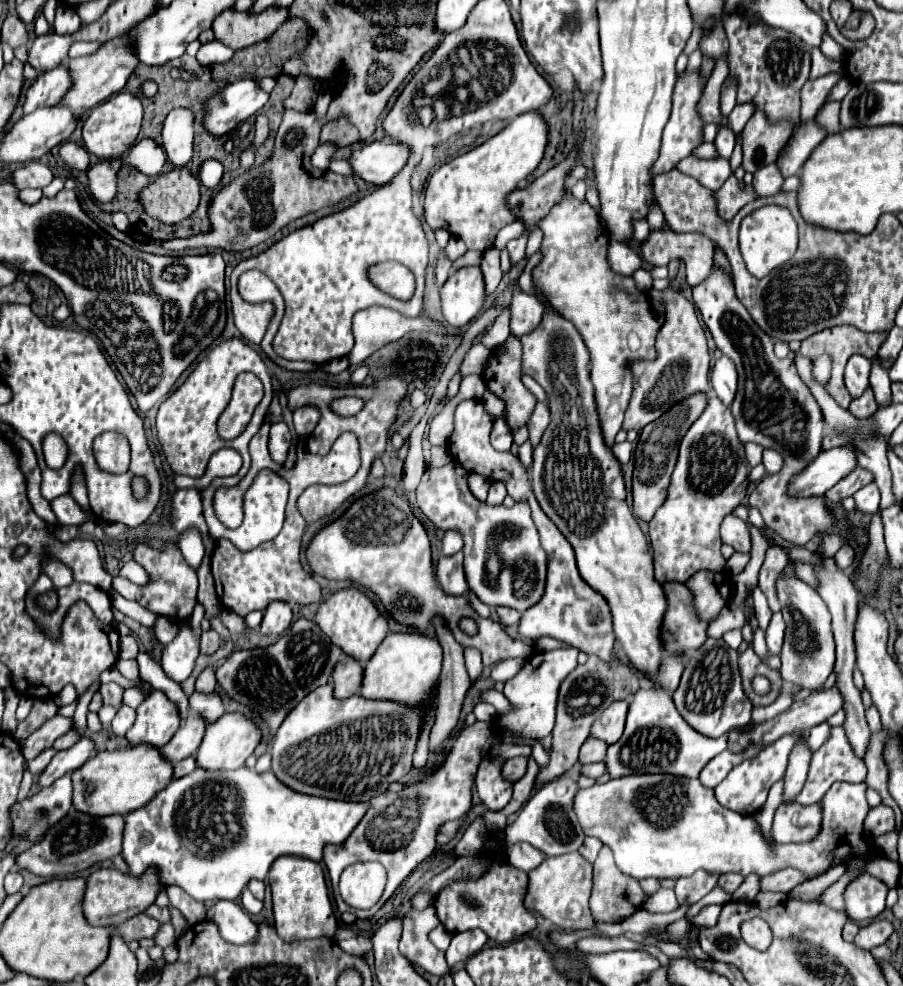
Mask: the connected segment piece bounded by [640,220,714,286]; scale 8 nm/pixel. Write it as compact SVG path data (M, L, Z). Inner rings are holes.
M668 222L660 230L652 230L648 240L642 242L640 254L652 266L668 266L672 258L682 258L688 270L688 284L696 286L708 276L712 266L714 242L704 234L674 232Z

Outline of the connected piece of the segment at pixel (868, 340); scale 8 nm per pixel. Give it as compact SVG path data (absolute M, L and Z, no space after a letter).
M836 326L836 328L826 328L814 336L810 336L808 340L802 342L802 348L798 350L800 356L808 356L810 360L816 360L818 356L822 354L828 354L832 358L832 376L826 384L826 392L842 406L842 408L848 408L850 404L850 396L848 396L848 390L844 388L844 380L842 380L842 372L844 372L844 366L848 362L848 356L852 354L866 354L866 358L874 358L878 354L878 348L880 344L886 340L886 334L866 334L866 332L860 332L858 328L852 328L852 326Z

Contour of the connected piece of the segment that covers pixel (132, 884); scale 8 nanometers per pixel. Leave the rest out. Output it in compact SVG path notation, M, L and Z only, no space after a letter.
M100 868L88 876L86 894L84 894L84 916L92 926L110 926L116 928L118 924L130 920L132 916L144 912L150 904L154 904L156 896L164 890L158 868L148 868L142 876L124 874L114 868Z

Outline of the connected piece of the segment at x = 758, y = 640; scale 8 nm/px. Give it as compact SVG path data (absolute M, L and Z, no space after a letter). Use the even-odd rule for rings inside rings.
M760 628L754 632L754 644L752 644L752 648L754 648L754 652L756 652L762 660L768 658L768 648L766 648L766 642L764 642L764 632L762 632Z

